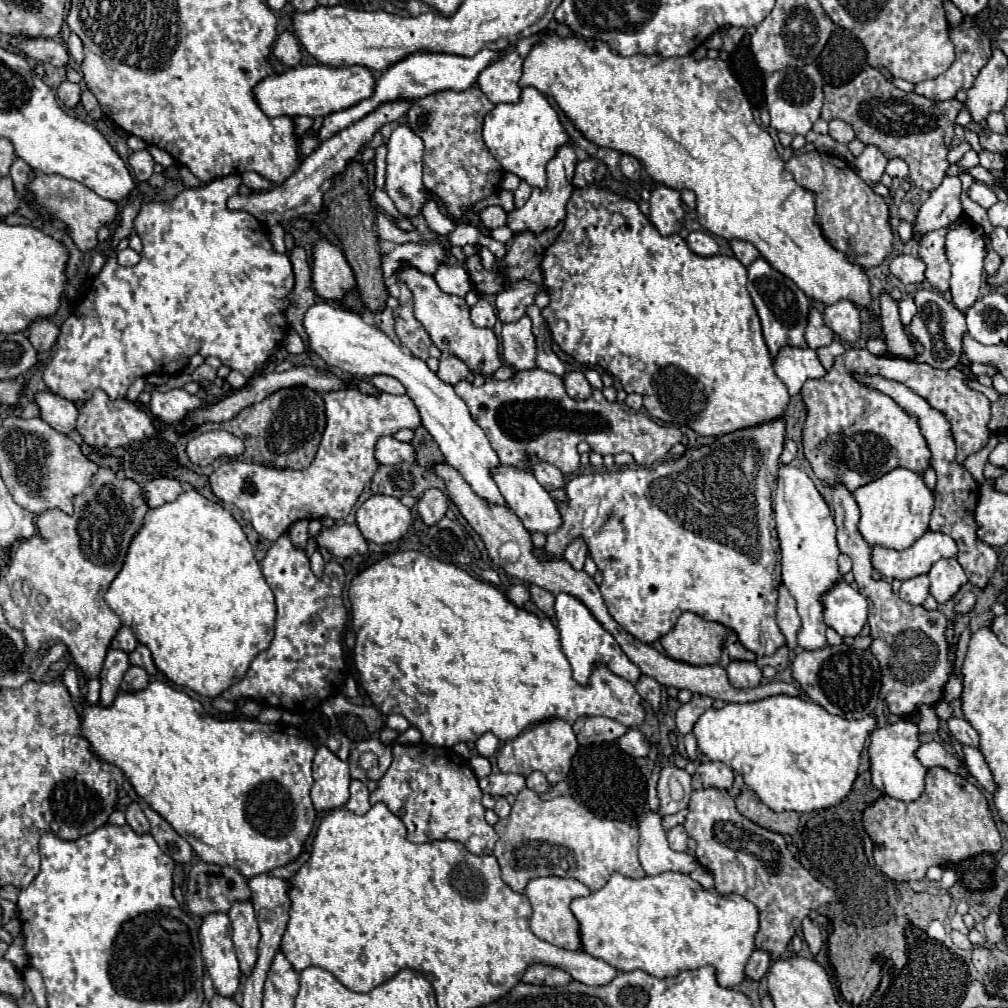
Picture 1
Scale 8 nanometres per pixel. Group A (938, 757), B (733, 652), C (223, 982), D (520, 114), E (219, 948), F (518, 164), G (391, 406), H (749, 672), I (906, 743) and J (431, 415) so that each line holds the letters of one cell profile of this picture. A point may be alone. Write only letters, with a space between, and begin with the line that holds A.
A
B
C E
D F
G
H
I
J

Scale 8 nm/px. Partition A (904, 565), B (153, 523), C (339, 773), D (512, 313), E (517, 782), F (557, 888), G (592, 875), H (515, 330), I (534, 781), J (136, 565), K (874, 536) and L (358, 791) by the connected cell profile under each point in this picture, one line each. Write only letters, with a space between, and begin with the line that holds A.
A
B J
C
D
E
F
G
H
I
K
L

